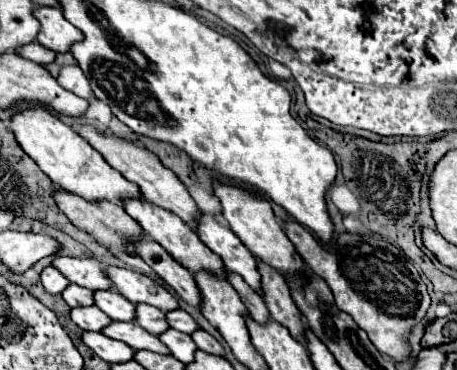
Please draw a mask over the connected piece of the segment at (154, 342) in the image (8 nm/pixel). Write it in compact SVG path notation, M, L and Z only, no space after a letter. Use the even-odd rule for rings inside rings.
M113 322L111 326L107 326L107 330L103 330L103 334L107 338L129 344L133 350L151 350L157 354L171 354L167 346L155 334L149 334L139 324L133 324L133 322Z

